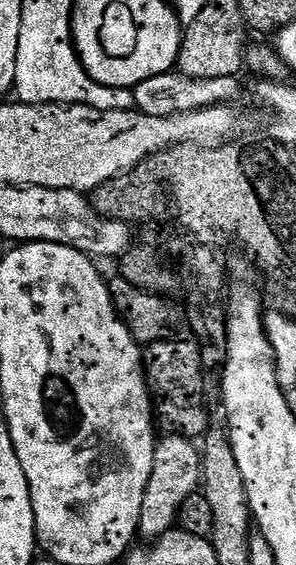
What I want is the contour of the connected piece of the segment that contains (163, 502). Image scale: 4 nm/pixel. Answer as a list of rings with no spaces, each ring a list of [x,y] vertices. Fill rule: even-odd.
[[[165,436],[156,443],[153,451],[151,480],[147,480],[147,492],[143,492],[143,508],[139,534],[142,539],[156,540],[174,529],[177,513],[185,498],[198,493],[201,485],[202,451],[192,441],[180,436]]]

